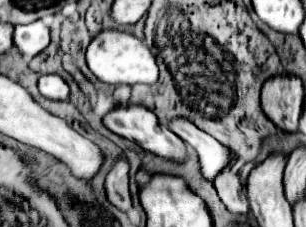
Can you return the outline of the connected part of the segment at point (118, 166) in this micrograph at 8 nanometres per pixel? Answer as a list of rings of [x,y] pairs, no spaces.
[[[119,159],[113,163],[111,171],[105,177],[105,191],[107,199],[117,207],[117,209],[131,209],[131,197],[129,197],[129,163],[125,159]]]

